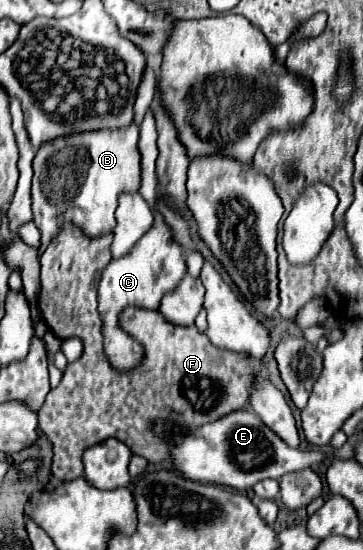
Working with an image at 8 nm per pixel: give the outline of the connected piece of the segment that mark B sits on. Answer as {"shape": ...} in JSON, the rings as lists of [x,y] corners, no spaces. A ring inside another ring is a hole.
{"shape":[[[132,122],[128,128],[106,128],[94,132],[72,134],[64,138],[56,138],[44,144],[32,162],[34,178],[32,178],[32,214],[34,224],[40,230],[40,244],[46,248],[52,238],[60,232],[62,222],[76,224],[86,236],[106,236],[114,230],[116,206],[118,196],[122,192],[138,192],[142,166],[140,166],[140,152],[138,152],[138,126]]]}

